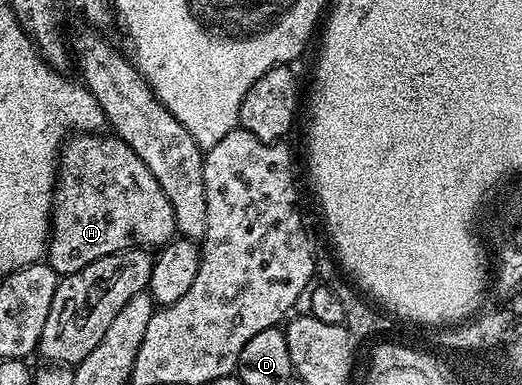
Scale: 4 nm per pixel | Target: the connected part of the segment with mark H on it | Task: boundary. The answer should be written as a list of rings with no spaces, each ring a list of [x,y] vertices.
[[[100,132],[77,133],[75,136],[69,137],[67,141],[65,141],[60,151],[56,188],[52,196],[52,229],[48,236],[48,249],[46,251],[48,267],[58,276],[78,272],[82,268],[86,268],[86,264],[94,264],[94,260],[102,260],[102,256],[110,256],[114,252],[165,246],[166,243],[172,241],[176,234],[174,208],[170,208],[170,200],[166,200],[166,192],[162,192],[162,188],[158,184],[158,180],[154,180],[150,168],[146,168],[146,164],[142,164],[142,160],[139,156],[136,155],[136,153],[133,152],[131,148],[121,140],[121,138],[115,136],[107,136],[108,138],[103,138],[102,135],[103,133]]]

